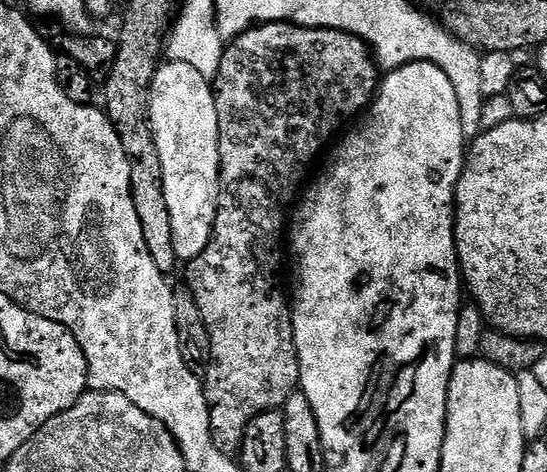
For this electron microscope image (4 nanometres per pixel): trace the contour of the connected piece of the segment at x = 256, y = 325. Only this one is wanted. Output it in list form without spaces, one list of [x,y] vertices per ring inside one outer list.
[[[264,22],[260,26],[245,30],[238,38],[229,39],[228,45],[222,51],[218,75],[212,80],[216,112],[218,113],[218,151],[222,165],[218,180],[218,211],[208,248],[204,248],[204,252],[200,252],[200,256],[193,258],[185,267],[186,278],[184,278],[185,285],[189,286],[196,304],[200,308],[200,316],[204,316],[204,324],[208,328],[208,336],[212,344],[210,365],[204,371],[204,389],[210,413],[212,440],[216,444],[216,448],[220,448],[220,452],[231,456],[237,455],[242,448],[244,432],[253,418],[269,410],[281,410],[285,406],[288,396],[292,396],[299,389],[300,364],[294,339],[292,302],[287,291],[285,294],[282,290],[274,290],[278,286],[278,277],[282,274],[282,250],[284,254],[284,235],[288,230],[288,211],[295,205],[296,199],[307,181],[306,173],[309,172],[310,165],[317,160],[318,153],[322,149],[325,151],[335,141],[334,133],[341,128],[343,122],[351,121],[350,123],[353,123],[369,107],[374,100],[374,95],[378,93],[379,81],[380,67],[374,61],[370,47],[356,36],[343,30],[317,30],[311,26],[295,26],[293,22]]]

